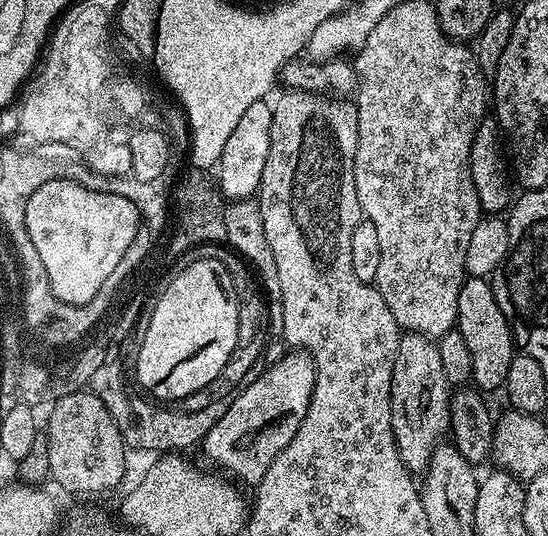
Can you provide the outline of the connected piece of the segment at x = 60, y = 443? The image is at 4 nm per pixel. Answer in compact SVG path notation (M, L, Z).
M71 396L56 408L50 405L47 412L45 435L49 446L50 479L56 480L67 492L95 500L111 492L127 472L124 440L116 436L107 412L91 396Z

